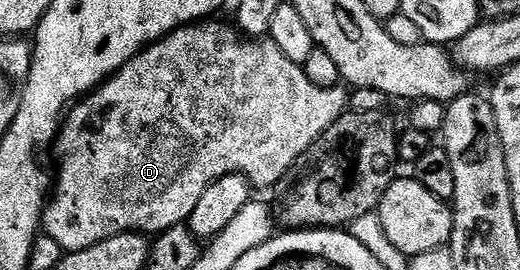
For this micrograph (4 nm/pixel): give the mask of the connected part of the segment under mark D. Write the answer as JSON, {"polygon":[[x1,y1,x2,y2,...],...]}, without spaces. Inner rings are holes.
{"polygon":[[204,20,199,24,182,26,167,34,165,38,159,38,138,56,129,60,118,73,96,87,91,94,79,99,67,111,54,143,56,162,60,165,56,174,54,170,54,193,48,205,44,207,42,219,43,233,58,240,58,244,65,252,94,248,94,244,102,244,114,236,123,234,155,236,164,230,185,225,194,208,198,208,198,200,202,200,202,192,206,192,210,184,222,180,224,176,241,174,253,187,275,187,284,179,289,168,349,109,350,94,343,85,332,86,329,90,318,88,306,76,303,65,291,62,282,52,282,48,278,48,278,44,270,40,249,40,241,35,239,29,231,25,223,26,216,21]]}

